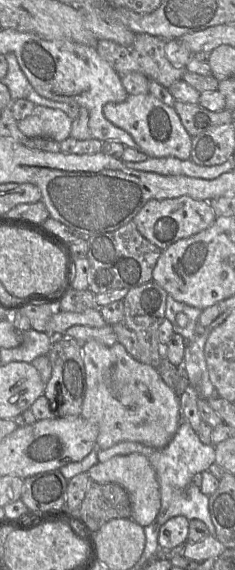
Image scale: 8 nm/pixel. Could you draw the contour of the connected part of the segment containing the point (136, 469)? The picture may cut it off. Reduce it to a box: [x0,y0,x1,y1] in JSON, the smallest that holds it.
[87,452,161,527]

